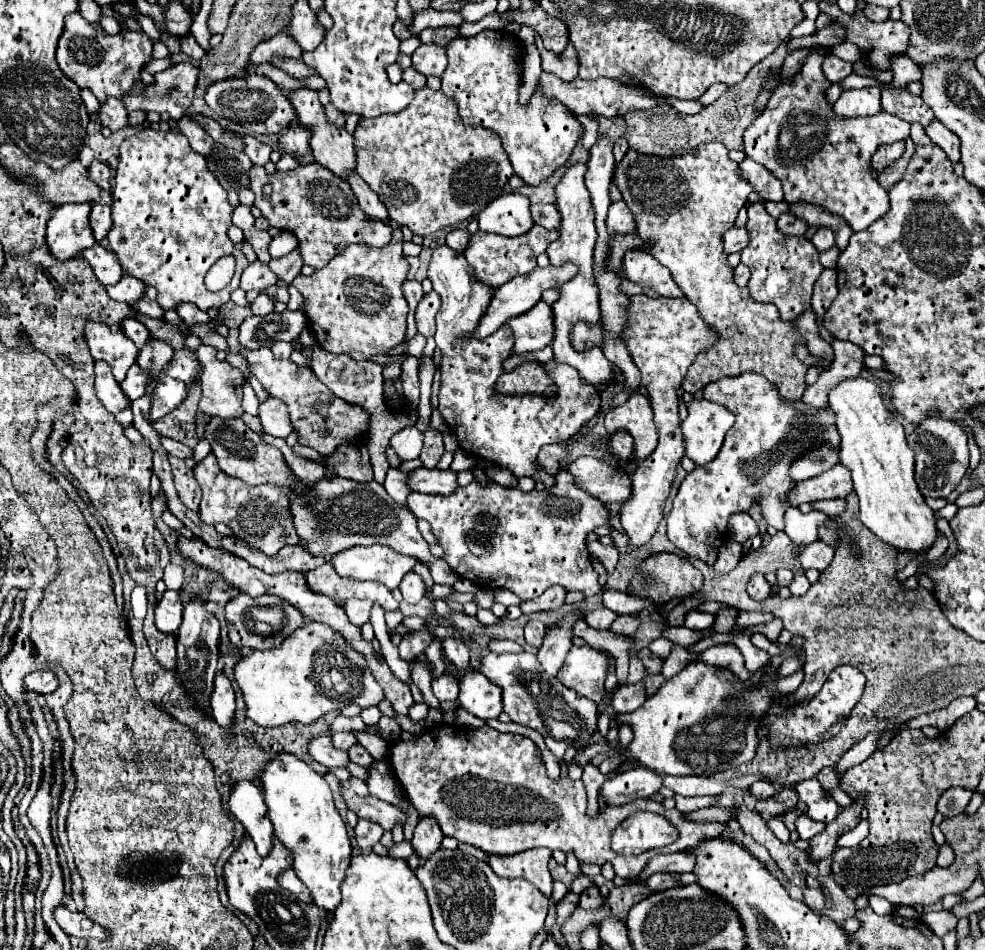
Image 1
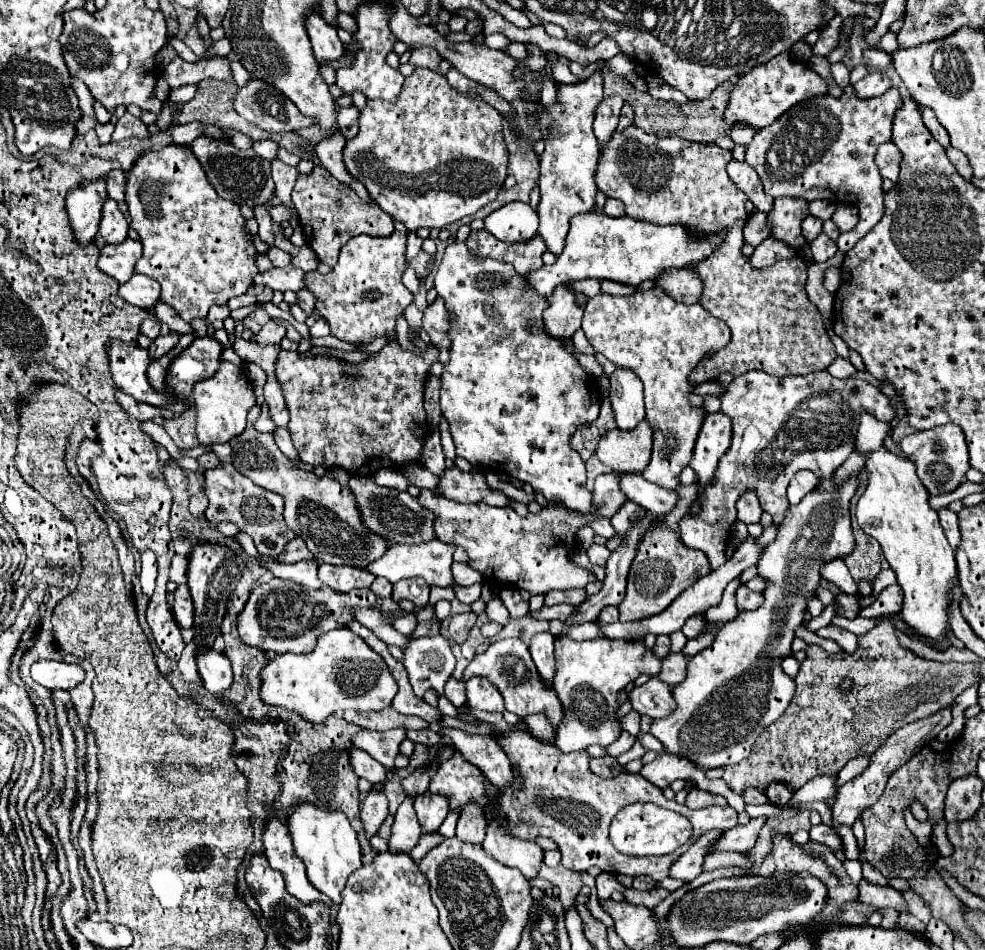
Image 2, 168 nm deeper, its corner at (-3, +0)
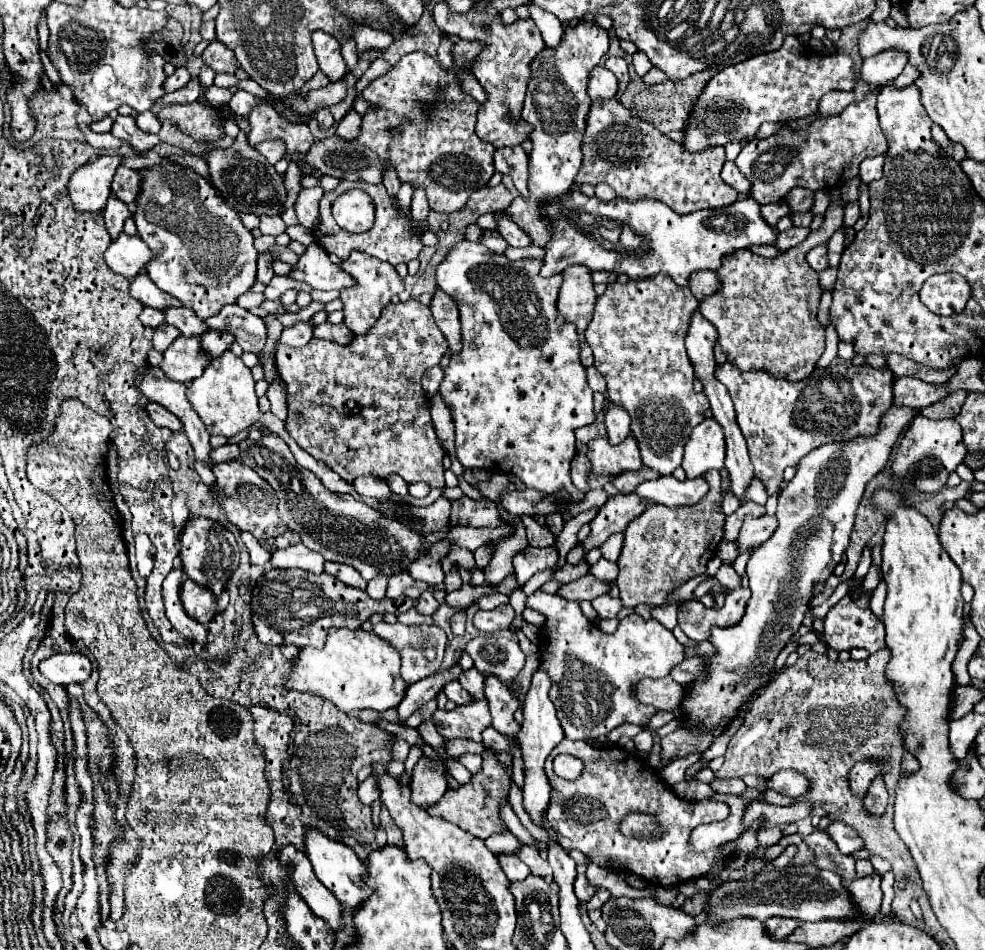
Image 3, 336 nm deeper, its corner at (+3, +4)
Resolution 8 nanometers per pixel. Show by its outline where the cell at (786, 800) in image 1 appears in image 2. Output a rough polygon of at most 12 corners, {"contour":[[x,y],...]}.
{"contour":[[756,788],[742,792],[746,804],[764,804],[766,796]]}

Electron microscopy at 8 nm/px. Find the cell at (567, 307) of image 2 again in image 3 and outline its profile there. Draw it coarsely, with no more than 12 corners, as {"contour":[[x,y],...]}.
{"contour":[[584,266],[564,270],[556,308],[578,334],[592,318],[596,292]]}

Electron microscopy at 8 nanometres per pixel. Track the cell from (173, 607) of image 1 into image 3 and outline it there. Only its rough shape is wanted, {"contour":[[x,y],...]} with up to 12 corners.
{"contour":[[192,580],[182,584],[182,606],[206,624],[216,612],[212,592]]}

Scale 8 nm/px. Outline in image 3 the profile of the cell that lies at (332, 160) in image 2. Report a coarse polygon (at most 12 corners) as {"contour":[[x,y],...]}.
{"contour":[[328,108],[316,112],[320,130],[328,132],[334,126],[334,118]]}

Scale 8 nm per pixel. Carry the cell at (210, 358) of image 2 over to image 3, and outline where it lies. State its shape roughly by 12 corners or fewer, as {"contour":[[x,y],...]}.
{"contour":[[208,332],[200,336],[210,358],[222,356],[234,342],[232,334]]}

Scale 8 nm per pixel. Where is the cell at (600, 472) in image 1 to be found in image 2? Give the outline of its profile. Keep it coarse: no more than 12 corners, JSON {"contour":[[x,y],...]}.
{"contour":[[620,474],[628,500],[664,516],[678,502],[666,490],[640,474]]}

